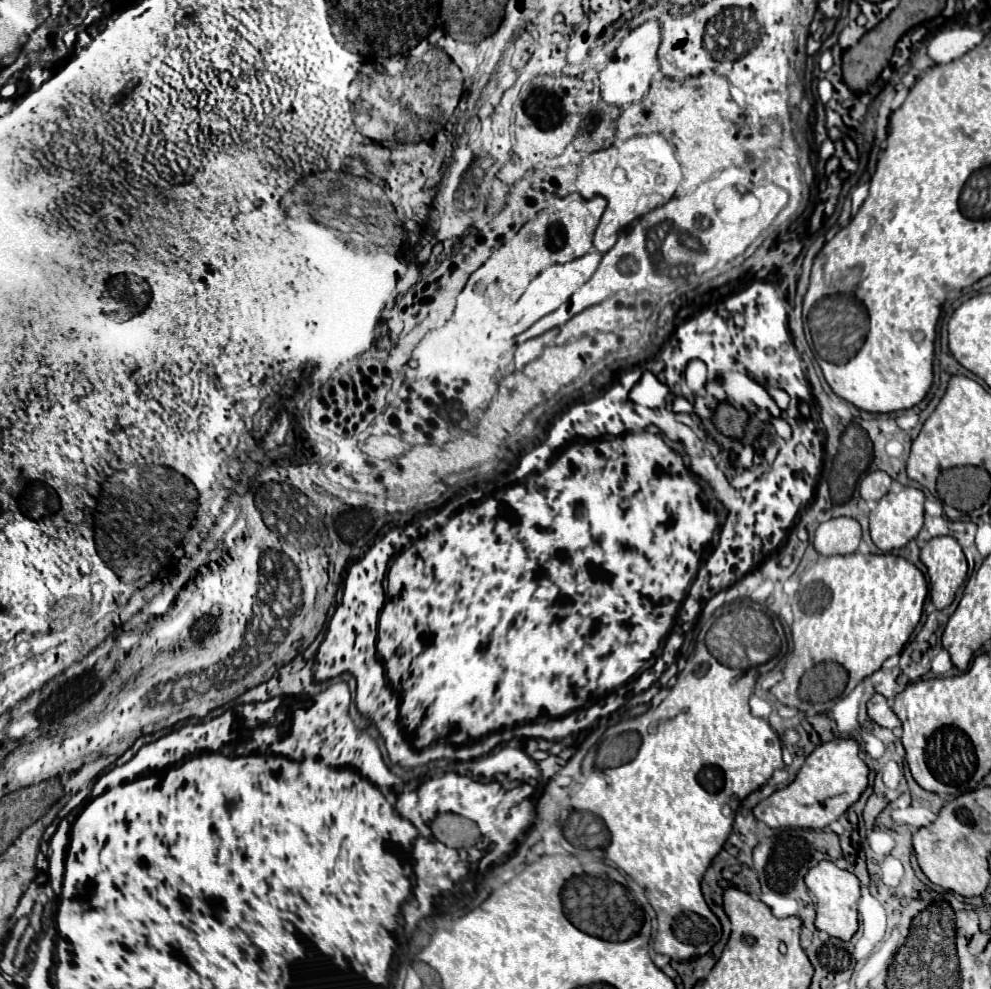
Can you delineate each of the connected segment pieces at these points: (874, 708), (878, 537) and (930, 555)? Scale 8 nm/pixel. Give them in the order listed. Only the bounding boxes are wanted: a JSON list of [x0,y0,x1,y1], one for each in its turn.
[[867,693,901,729],[869,487,925,553],[921,537,967,609]]

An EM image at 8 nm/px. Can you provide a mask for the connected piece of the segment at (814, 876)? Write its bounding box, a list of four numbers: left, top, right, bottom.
[805,861,861,941]

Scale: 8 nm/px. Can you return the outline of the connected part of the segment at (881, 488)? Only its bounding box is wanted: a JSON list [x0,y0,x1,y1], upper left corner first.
[861,471,893,501]

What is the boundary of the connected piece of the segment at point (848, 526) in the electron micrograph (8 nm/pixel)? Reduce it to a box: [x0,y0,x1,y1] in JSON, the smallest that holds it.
[813,517,861,555]

